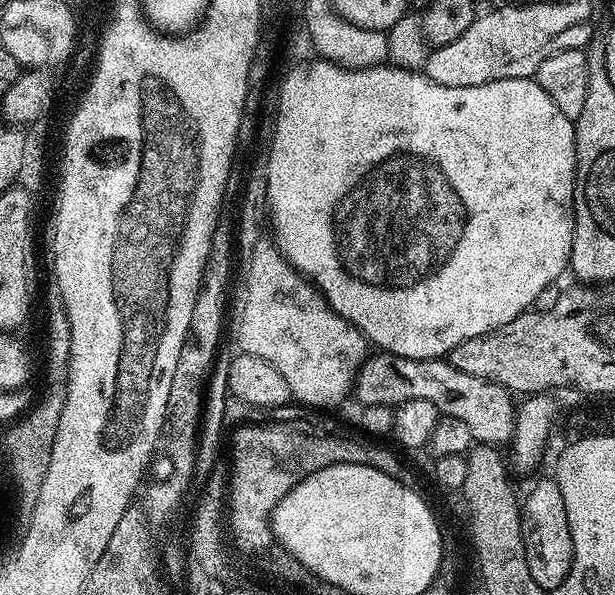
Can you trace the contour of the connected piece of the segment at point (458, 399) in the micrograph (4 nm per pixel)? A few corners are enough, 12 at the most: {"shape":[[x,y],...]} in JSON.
{"shape":[[376,352],[356,375],[362,406],[430,400],[477,443],[504,448],[517,407],[505,386],[444,358]]}

